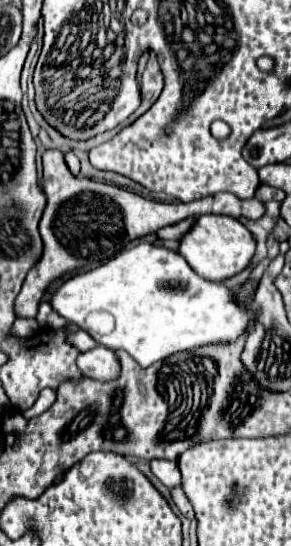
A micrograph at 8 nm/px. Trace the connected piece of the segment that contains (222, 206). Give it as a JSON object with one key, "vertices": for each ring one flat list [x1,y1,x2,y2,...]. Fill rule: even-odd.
{"vertices":[[48,150,42,154,42,188,48,198,46,210,40,220,40,234,44,240,44,256,42,260,28,272,24,286,20,290,20,298,16,302,16,316,28,316,34,318,40,306,42,296,46,294,48,286,64,276,66,272,74,272,76,268,88,268,96,266,102,260,112,258,116,252,120,252,128,240,136,240,142,236,154,234,158,228,182,222,186,218,198,220,204,214,226,214,240,218,260,218,265,213,264,203,252,198,252,200,240,200,238,196,230,192,220,192,214,196,206,196,200,200,194,200,190,204,176,202,154,202,148,198,142,198,138,194,132,194,128,190,122,190,112,184,94,182,86,178,76,178,70,174,64,154,60,150]]}

